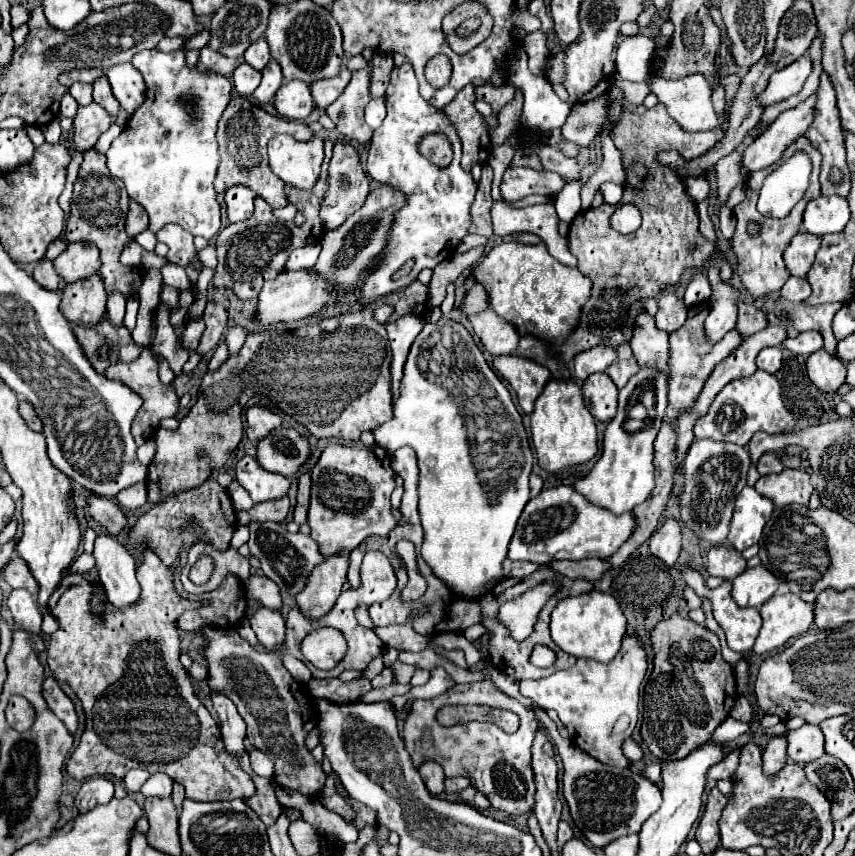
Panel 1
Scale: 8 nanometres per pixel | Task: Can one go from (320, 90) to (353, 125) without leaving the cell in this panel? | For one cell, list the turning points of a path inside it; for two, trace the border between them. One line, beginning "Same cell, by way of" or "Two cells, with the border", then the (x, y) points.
Two cells, with the border (324, 112), (325, 109), (332, 102), (335, 102), (342, 95), (342, 92), (344, 92), (346, 86), (348, 86), (348, 84), (350, 83), (351, 73)

